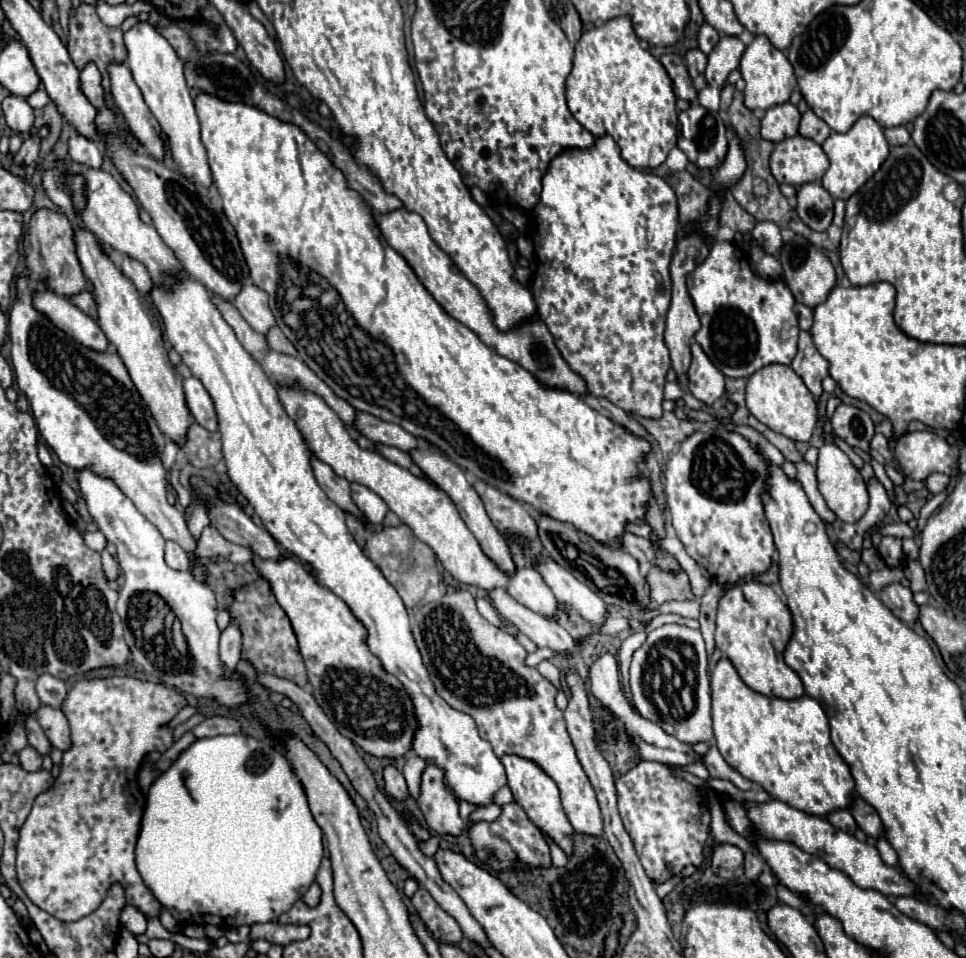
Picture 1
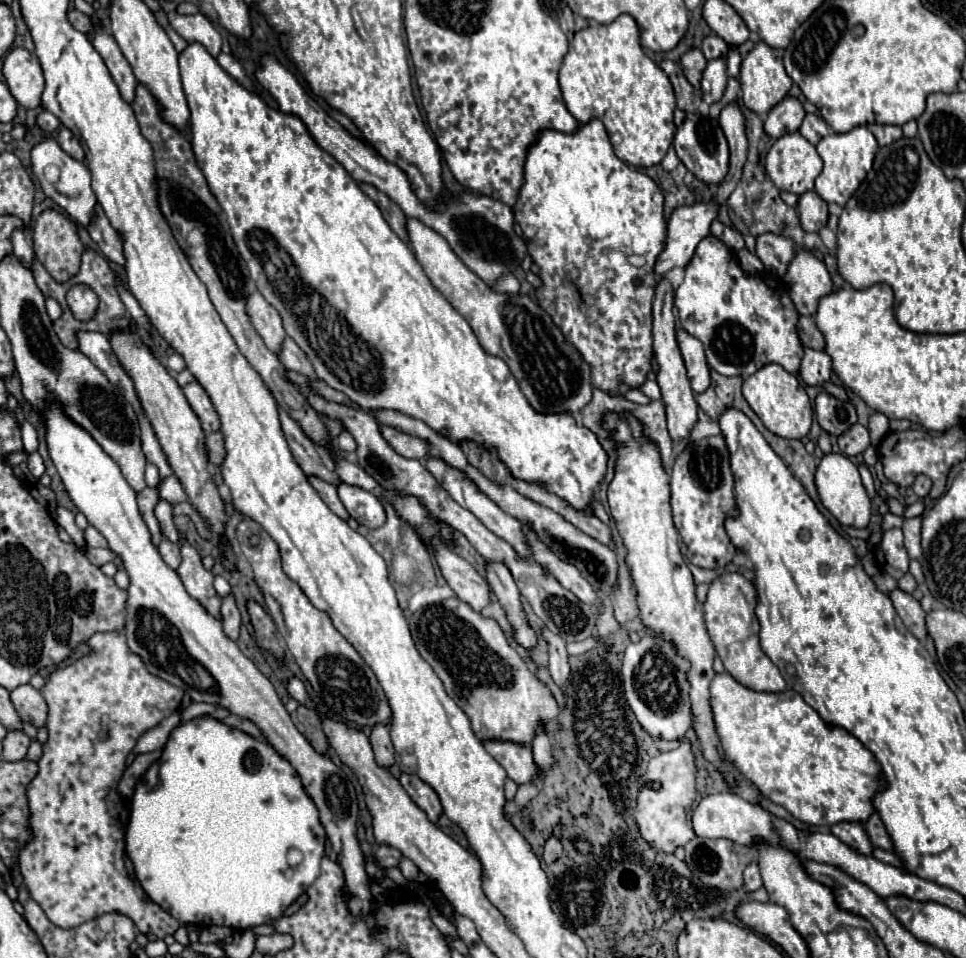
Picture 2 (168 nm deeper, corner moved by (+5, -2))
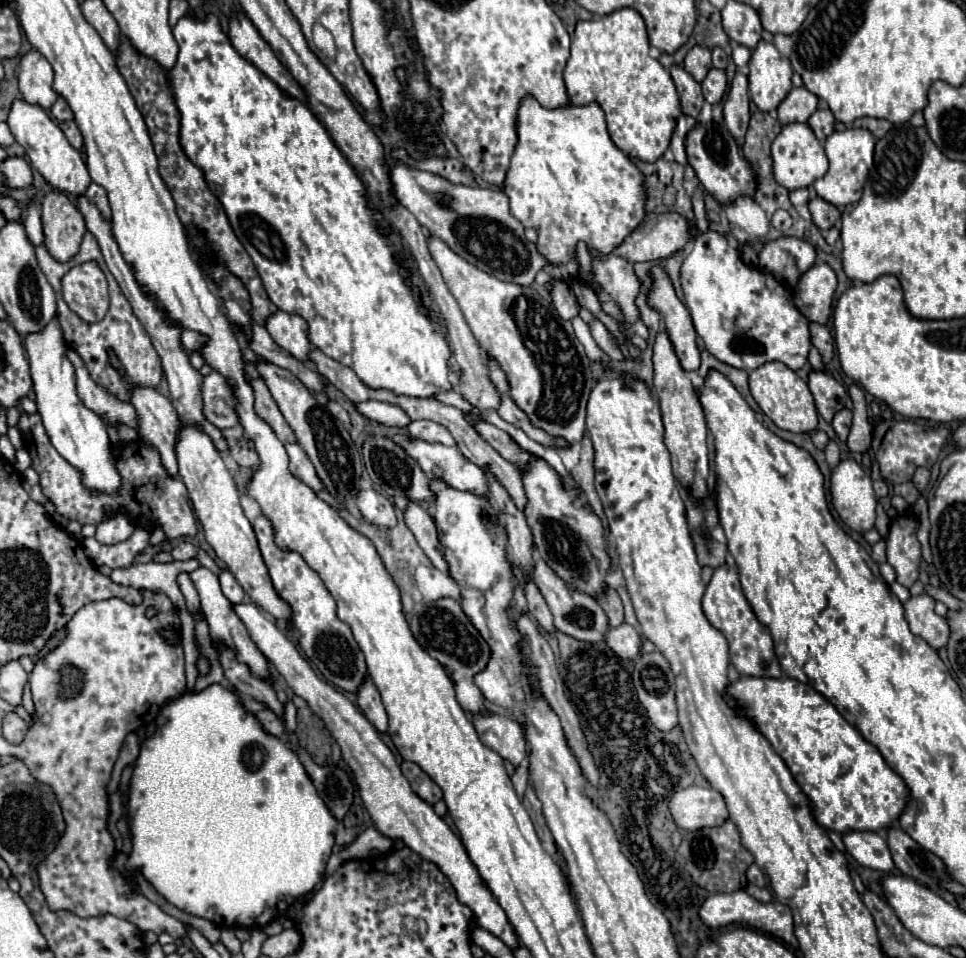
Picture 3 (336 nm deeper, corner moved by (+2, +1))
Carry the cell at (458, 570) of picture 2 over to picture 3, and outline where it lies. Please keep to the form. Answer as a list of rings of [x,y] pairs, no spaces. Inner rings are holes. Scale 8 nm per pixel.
[[[409,500],[409,504],[403,510],[403,518],[405,518],[405,524],[409,526],[409,530],[415,534],[415,540],[421,546],[421,550],[431,560],[431,564],[435,568],[439,568],[441,572],[449,574],[449,566],[443,560],[441,544],[437,538],[437,526],[435,526],[435,520],[431,518],[431,514],[421,504]]]

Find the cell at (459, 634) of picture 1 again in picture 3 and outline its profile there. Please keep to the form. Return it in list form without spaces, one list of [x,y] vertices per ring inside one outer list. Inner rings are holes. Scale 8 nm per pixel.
[[[441,598],[429,604],[415,604],[409,616],[409,628],[419,642],[419,646],[425,648],[429,656],[441,662],[445,666],[447,674],[451,676],[457,692],[457,702],[467,714],[477,714],[477,712],[487,712],[483,704],[483,694],[473,682],[473,676],[481,672],[487,666],[489,658],[489,646],[487,642],[479,636],[475,626],[469,622],[469,618],[463,614],[461,604],[453,598]]]

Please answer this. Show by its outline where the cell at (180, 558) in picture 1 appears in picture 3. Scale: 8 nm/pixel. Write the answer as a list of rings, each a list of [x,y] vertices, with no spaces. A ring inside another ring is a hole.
[[[181,542],[179,546],[173,548],[171,556],[173,556],[175,560],[191,560],[191,558],[197,556],[197,548],[195,548],[191,542]]]

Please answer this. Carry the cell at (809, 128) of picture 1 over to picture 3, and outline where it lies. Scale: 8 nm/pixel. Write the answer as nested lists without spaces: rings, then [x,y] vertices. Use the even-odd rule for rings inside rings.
[[[819,108],[819,110],[809,118],[809,126],[813,128],[815,136],[817,136],[821,142],[825,142],[825,138],[835,132],[833,112],[831,112],[829,108]]]

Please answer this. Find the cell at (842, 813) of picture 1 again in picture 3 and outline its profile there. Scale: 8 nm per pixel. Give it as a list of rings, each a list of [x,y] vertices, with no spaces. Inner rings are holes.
[[[849,832],[843,836],[843,844],[861,866],[879,872],[891,872],[895,868],[889,846],[885,846],[885,838],[881,838],[877,832]]]

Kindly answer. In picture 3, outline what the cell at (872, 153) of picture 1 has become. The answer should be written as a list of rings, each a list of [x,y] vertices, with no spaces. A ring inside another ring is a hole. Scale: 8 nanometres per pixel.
[[[847,128],[843,132],[833,132],[825,140],[829,170],[823,178],[813,182],[817,196],[833,206],[845,206],[845,204],[857,202],[861,198],[861,190],[867,180],[869,168],[873,166],[873,146],[875,146],[875,138],[865,128]]]

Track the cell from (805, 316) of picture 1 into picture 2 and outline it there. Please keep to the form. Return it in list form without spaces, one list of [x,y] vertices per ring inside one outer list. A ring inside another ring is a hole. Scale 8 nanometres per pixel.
[[[800,315],[800,321],[798,321],[798,335],[800,335],[802,345],[812,347],[812,349],[818,349],[818,351],[824,349],[824,337],[822,337],[822,333],[818,331],[818,327],[816,327],[816,323],[814,323],[812,317]]]

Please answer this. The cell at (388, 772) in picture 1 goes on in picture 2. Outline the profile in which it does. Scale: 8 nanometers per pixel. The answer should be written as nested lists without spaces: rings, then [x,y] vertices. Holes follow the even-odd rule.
[[[376,725],[372,729],[372,735],[370,735],[370,743],[372,743],[372,749],[374,749],[374,755],[376,755],[376,763],[384,769],[390,769],[394,765],[394,747],[392,747],[392,741],[390,741],[390,731],[388,727],[384,725]]]

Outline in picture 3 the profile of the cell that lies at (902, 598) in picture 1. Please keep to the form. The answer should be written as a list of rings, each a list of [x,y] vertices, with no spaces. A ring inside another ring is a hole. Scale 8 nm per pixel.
[[[929,594],[909,598],[905,604],[905,618],[913,634],[921,636],[931,648],[939,650],[949,640],[949,624],[945,618],[935,614],[935,600]]]

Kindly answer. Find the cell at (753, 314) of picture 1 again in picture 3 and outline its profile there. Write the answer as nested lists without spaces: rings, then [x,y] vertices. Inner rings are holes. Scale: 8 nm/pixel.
[[[703,232],[695,238],[681,266],[681,286],[699,338],[721,362],[747,372],[771,360],[783,362],[791,370],[799,370],[807,362],[809,322],[793,306],[793,292],[771,274],[747,266],[739,250],[721,234]]]

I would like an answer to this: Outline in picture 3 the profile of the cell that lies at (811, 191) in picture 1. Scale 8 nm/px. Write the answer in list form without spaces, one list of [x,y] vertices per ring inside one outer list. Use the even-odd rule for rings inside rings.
[[[813,196],[813,198],[809,200],[809,210],[811,210],[813,222],[815,222],[821,230],[833,228],[835,222],[841,218],[839,210],[837,210],[833,204],[829,204],[829,202],[825,202],[823,198],[819,198],[819,196]]]

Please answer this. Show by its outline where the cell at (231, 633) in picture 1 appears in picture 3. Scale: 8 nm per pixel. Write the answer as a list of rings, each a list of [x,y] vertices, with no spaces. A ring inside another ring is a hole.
[[[221,570],[219,572],[219,584],[221,584],[223,594],[229,598],[229,602],[233,602],[233,604],[241,604],[243,602],[245,592],[243,592],[243,588],[239,586],[239,582],[235,580],[235,576],[229,570]]]

